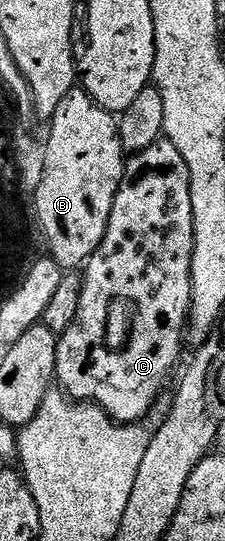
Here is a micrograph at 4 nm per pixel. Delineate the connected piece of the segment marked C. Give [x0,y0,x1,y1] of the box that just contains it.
[55,139,194,423]

